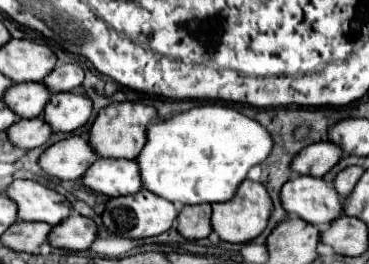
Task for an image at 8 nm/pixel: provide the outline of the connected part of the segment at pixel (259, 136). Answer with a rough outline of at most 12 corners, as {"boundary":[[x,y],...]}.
{"boundary":[[223,105],[151,123],[135,163],[167,201],[229,201],[265,127]]}

